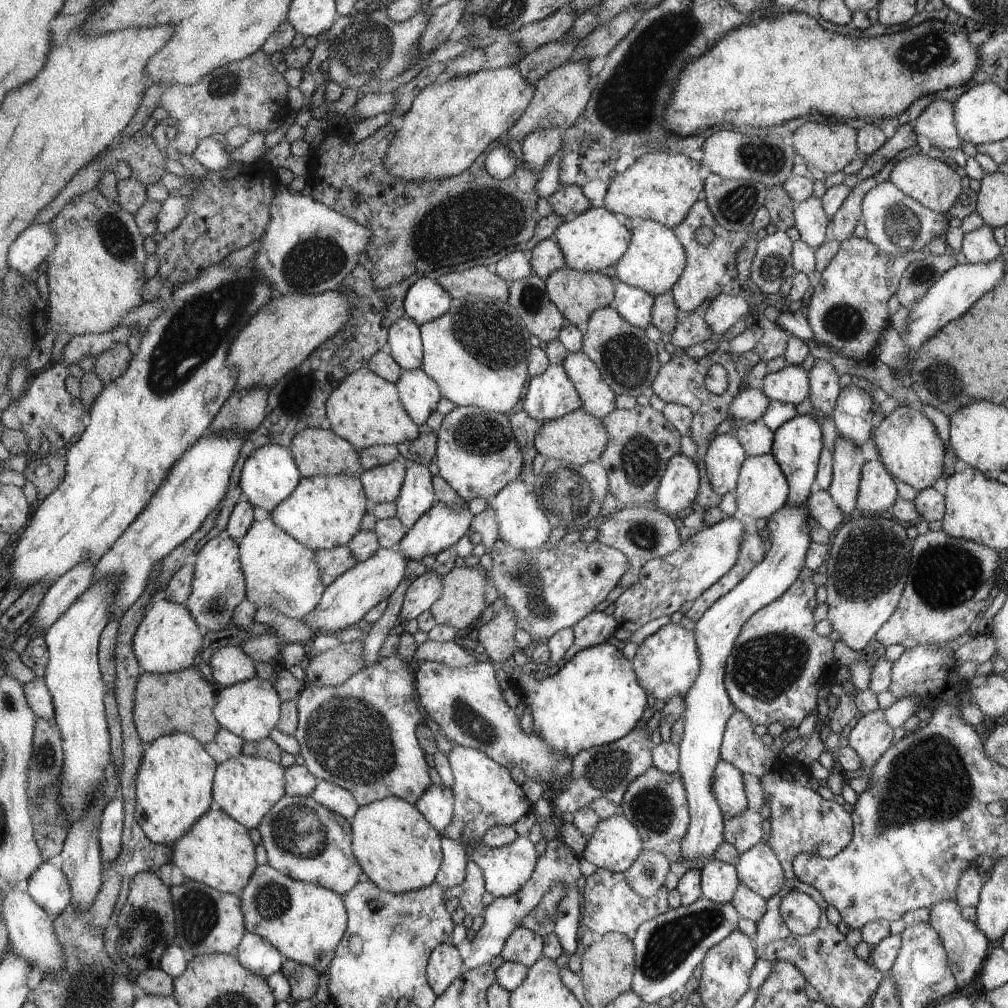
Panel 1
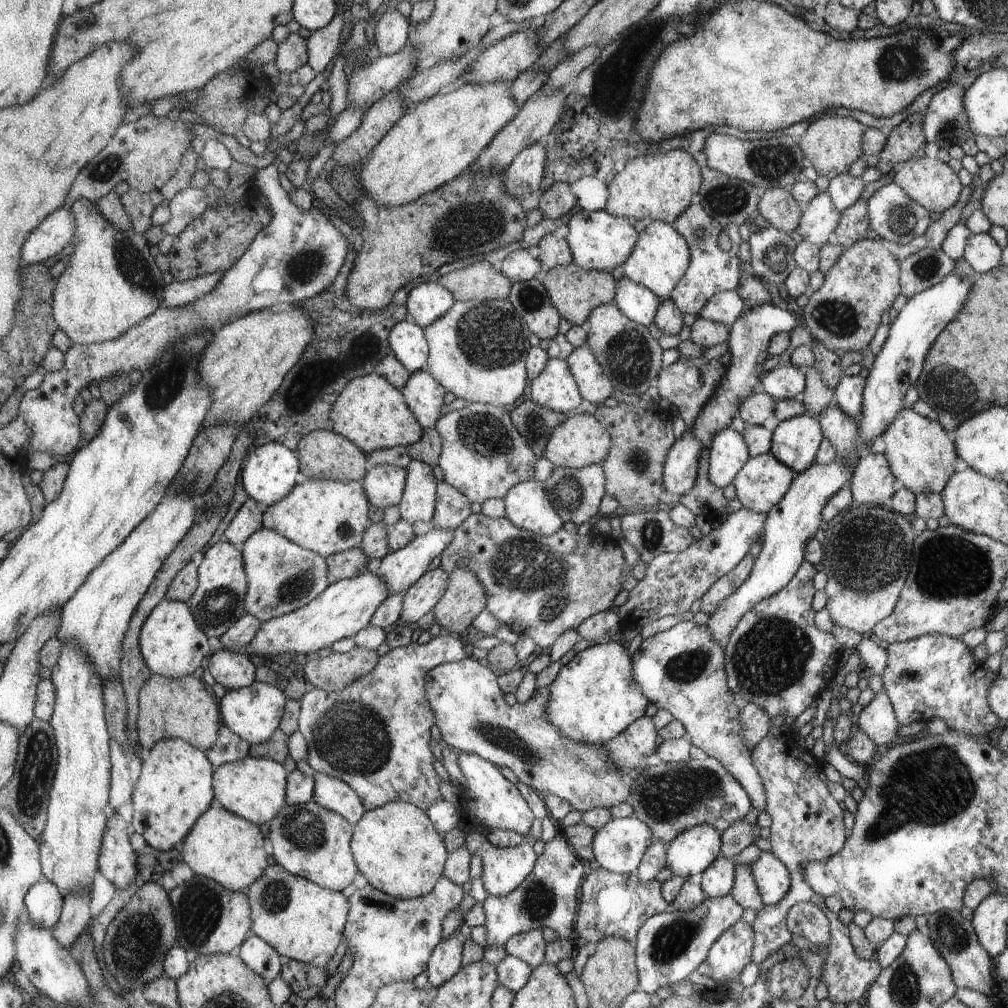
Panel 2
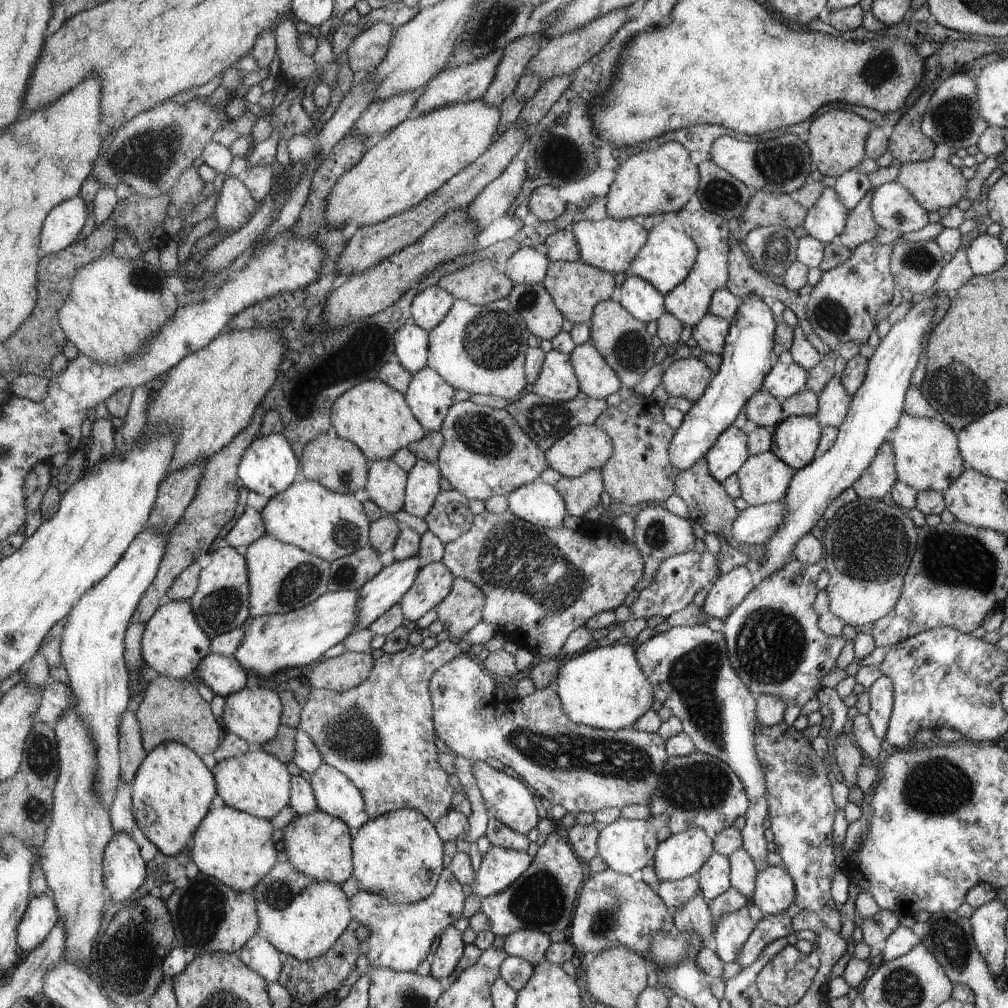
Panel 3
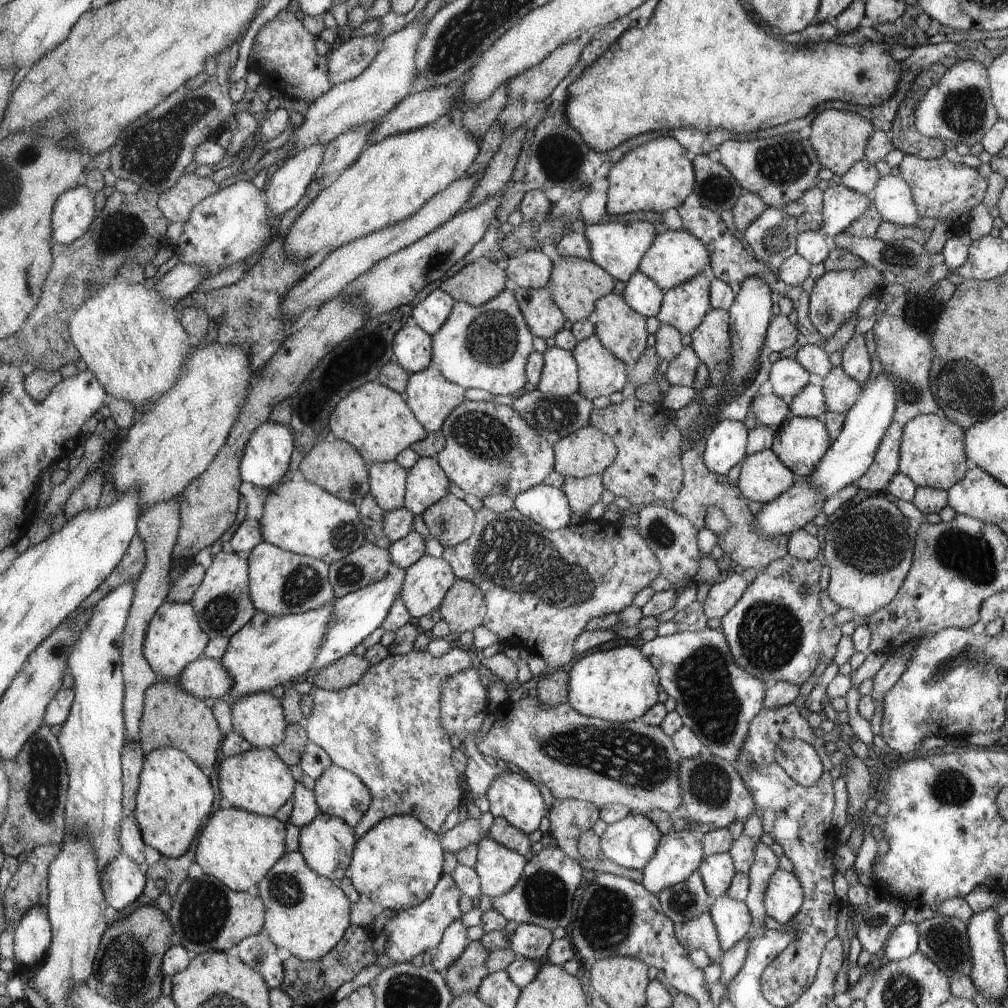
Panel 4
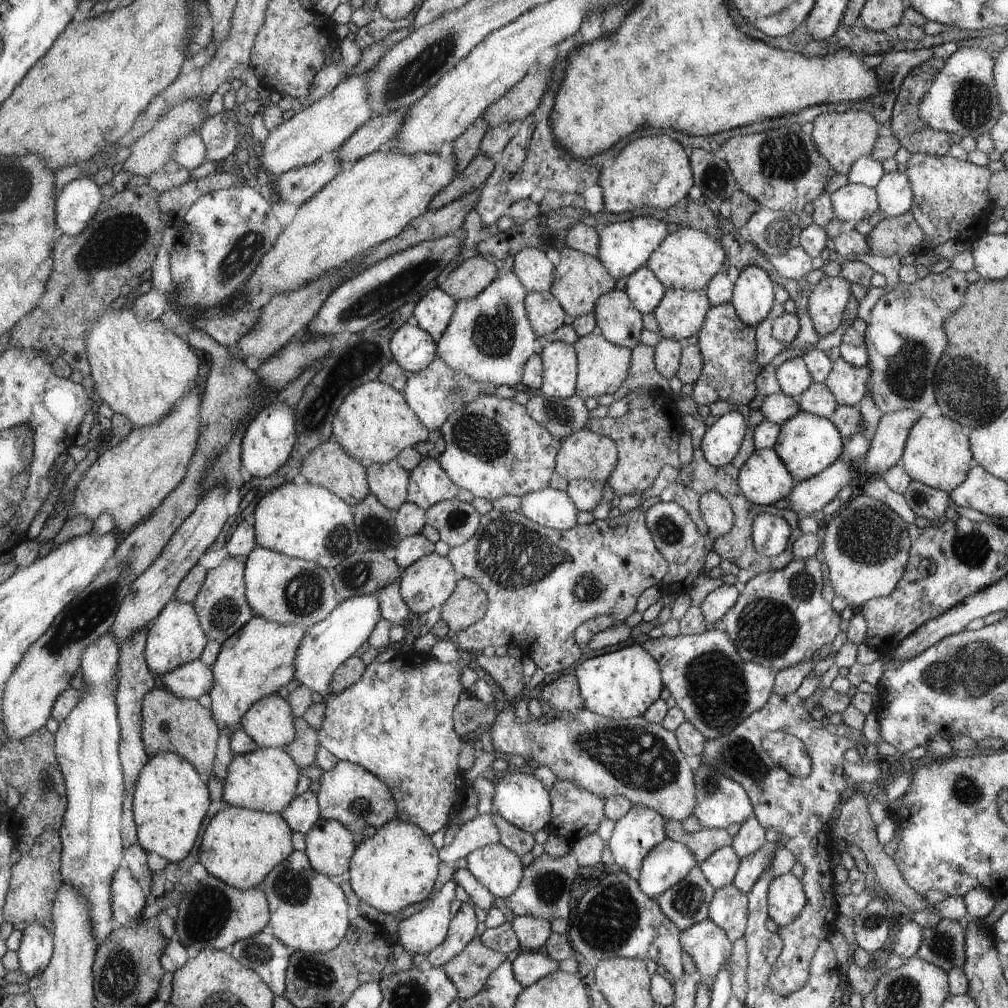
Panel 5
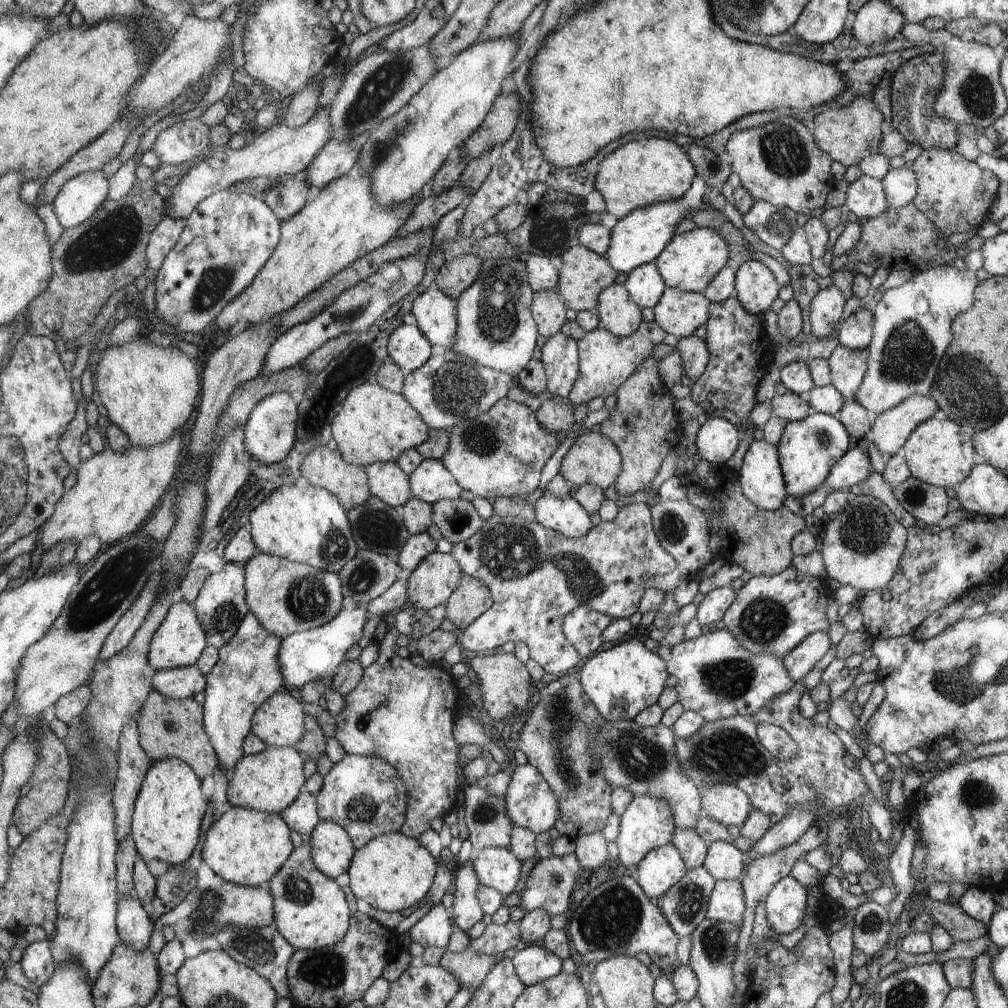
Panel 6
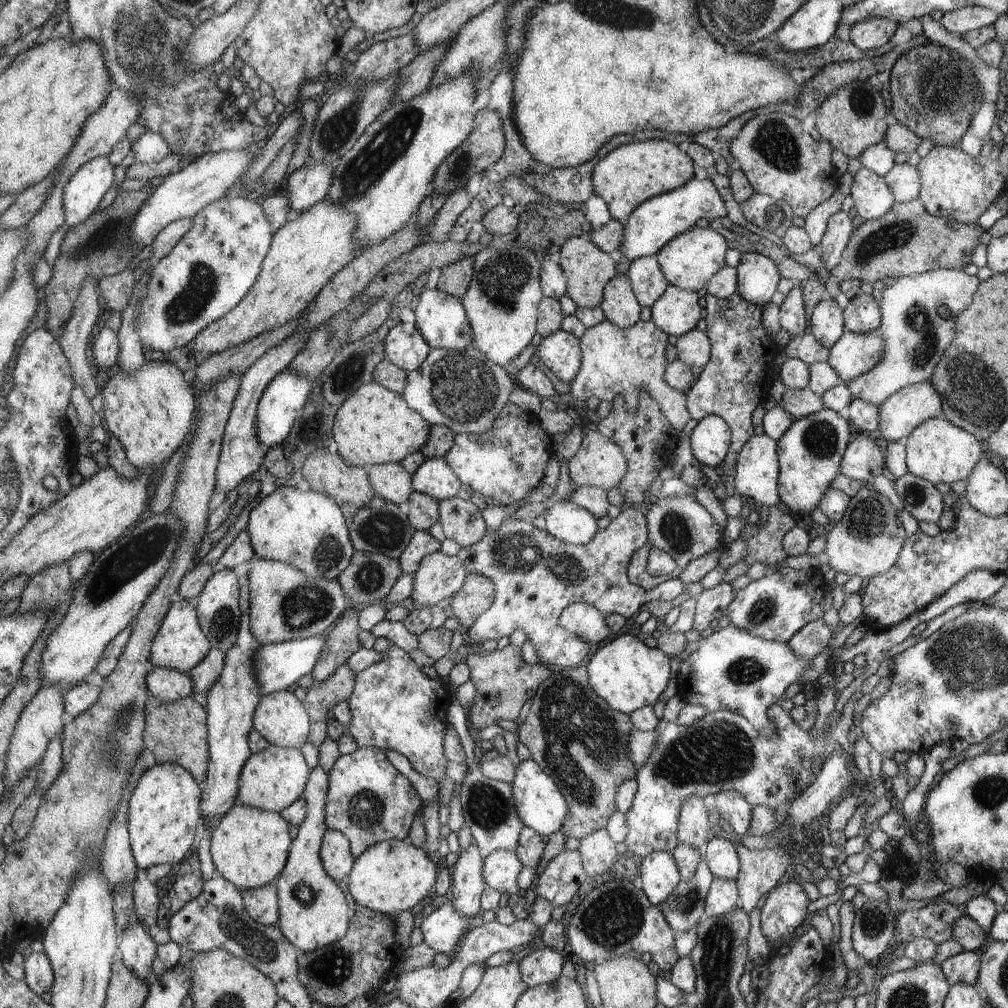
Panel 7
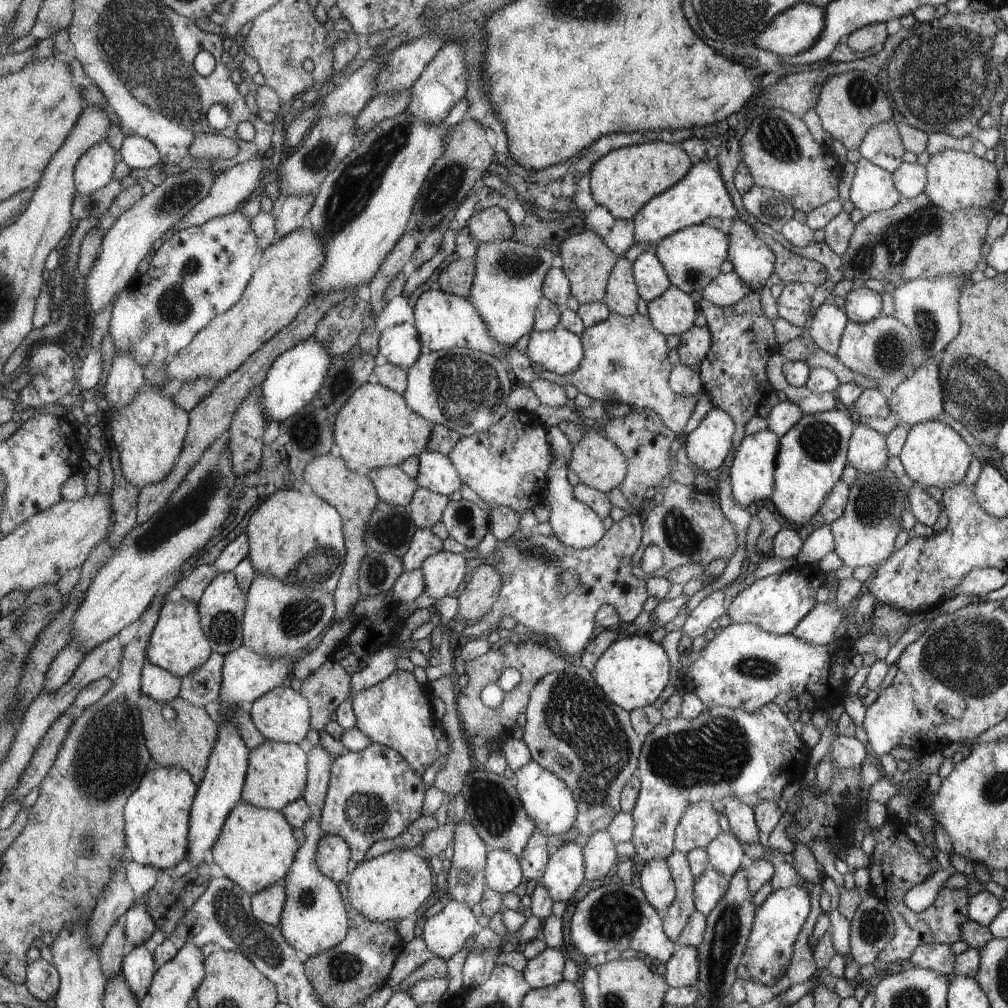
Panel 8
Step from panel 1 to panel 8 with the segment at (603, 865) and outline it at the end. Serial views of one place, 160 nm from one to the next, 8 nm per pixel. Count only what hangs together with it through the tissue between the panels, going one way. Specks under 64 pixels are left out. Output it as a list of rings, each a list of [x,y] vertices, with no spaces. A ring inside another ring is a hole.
[[[771,704],[770,706],[764,706],[762,709],[758,709],[754,712],[748,712],[744,709],[731,709],[728,707],[712,707],[706,708],[700,716],[695,719],[686,720],[679,716],[673,719],[664,718],[658,726],[654,727],[654,730],[643,738],[642,754],[639,756],[639,768],[637,775],[641,782],[639,795],[635,804],[635,807],[631,810],[635,827],[633,830],[633,837],[631,842],[635,846],[635,852],[642,858],[642,860],[651,861],[652,859],[667,859],[675,851],[675,830],[679,826],[680,820],[687,814],[687,808],[700,801],[716,802],[716,800],[722,800],[728,796],[731,799],[738,799],[745,805],[751,805],[753,808],[755,804],[763,803],[764,801],[778,801],[782,796],[782,791],[785,787],[791,783],[802,782],[802,778],[805,776],[804,771],[808,765],[808,757],[811,755],[811,748],[807,747],[802,739],[798,737],[798,734],[792,727],[793,722],[787,716],[784,709],[778,707],[778,705]]]

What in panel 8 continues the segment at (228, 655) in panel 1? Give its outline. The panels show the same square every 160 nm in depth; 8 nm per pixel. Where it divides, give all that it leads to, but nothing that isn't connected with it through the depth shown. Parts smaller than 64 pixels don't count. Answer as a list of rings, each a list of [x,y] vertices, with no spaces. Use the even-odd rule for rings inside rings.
[[[146,663],[142,670],[142,687],[146,697],[167,704],[179,698],[183,679],[159,665]]]

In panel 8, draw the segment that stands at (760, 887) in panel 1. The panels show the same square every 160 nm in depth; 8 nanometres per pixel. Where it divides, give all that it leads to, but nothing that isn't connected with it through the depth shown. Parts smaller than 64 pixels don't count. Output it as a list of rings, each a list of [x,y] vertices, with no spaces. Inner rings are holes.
[[[799,886],[774,890],[759,907],[755,908],[752,930],[740,962],[756,984],[775,985],[779,976],[787,972],[796,954],[794,945],[800,934],[800,928],[811,910],[810,896],[804,887]]]

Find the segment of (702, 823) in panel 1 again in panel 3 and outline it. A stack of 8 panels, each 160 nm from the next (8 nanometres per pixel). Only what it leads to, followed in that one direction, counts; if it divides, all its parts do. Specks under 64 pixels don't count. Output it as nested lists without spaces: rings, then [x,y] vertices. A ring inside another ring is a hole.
[[[935,296],[928,299],[916,297],[903,320],[891,326],[869,359],[863,386],[851,396],[850,410],[839,426],[834,444],[824,454],[817,454],[807,467],[795,471],[794,480],[782,500],[785,504],[783,524],[764,545],[767,553],[761,565],[767,577],[787,563],[788,558],[792,557],[796,542],[810,533],[810,529],[824,516],[823,512],[830,504],[865,474],[879,448],[888,442],[890,432],[898,426],[904,413],[907,388],[911,386],[910,378],[918,366],[918,357],[922,352],[922,339],[932,330],[929,326],[933,319]],[[694,827],[681,833],[672,833],[662,841],[651,864],[659,882],[677,881],[686,879],[688,875],[696,875],[714,853],[712,836]]]

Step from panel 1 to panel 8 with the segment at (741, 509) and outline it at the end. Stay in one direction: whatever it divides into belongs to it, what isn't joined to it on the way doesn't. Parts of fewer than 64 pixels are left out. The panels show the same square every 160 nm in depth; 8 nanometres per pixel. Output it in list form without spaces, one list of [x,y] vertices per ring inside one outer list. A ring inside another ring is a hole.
[[[772,429],[746,435],[739,442],[732,466],[729,468],[729,479],[732,496],[741,507],[748,507],[751,502],[761,504],[766,498],[771,497],[774,490],[773,474],[780,445],[780,436],[772,432]]]

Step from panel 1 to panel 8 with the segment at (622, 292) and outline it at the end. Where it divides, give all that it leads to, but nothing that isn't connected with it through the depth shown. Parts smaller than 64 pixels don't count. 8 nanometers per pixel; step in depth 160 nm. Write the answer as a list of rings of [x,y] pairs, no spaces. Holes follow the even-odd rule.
[[[655,251],[641,253],[633,262],[633,277],[640,298],[649,303],[662,295],[671,286],[662,263],[656,258]]]

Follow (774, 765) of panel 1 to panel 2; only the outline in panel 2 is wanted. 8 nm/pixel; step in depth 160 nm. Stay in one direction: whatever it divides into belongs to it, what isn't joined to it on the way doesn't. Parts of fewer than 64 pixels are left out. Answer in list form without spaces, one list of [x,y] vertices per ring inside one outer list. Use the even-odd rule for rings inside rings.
[[[748,703],[741,709],[741,727],[745,743],[753,754],[753,748],[768,734],[773,727],[770,716],[760,705]]]

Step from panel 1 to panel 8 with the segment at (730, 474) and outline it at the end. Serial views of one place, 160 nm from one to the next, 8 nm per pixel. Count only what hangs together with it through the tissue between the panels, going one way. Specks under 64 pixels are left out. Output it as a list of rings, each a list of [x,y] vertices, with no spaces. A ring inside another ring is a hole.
[[[712,407],[697,428],[686,436],[684,450],[693,468],[713,474],[722,466],[735,436],[735,420],[724,409]]]

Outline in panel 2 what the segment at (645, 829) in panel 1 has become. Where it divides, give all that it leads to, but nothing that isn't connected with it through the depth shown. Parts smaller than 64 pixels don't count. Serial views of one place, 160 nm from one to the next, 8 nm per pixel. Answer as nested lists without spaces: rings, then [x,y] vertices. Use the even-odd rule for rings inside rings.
[[[714,757],[690,758],[677,763],[659,763],[654,766],[644,767],[637,776],[629,778],[626,782],[632,788],[630,802],[634,807],[634,816],[643,820],[653,832],[654,839],[667,844],[671,843],[678,835],[696,825],[709,824],[720,833],[730,828],[733,824],[741,822],[752,808],[751,800],[744,787],[734,778],[734,775]]]

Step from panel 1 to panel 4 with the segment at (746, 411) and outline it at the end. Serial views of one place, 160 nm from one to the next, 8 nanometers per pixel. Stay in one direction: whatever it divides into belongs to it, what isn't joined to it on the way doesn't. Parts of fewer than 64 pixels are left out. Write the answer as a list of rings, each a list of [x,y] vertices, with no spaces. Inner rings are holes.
[[[764,394],[754,397],[751,402],[754,416],[759,425],[778,428],[791,414],[791,408],[786,401],[776,394]]]

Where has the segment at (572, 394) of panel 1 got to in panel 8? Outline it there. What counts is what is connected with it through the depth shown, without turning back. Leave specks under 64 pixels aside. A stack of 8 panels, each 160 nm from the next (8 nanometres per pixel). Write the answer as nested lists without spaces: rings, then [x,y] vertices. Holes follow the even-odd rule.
[[[553,328],[549,331],[536,331],[530,333],[529,344],[526,355],[532,364],[541,366],[544,374],[555,378],[557,376],[567,376],[574,372],[583,362],[585,353],[582,336],[565,328]]]

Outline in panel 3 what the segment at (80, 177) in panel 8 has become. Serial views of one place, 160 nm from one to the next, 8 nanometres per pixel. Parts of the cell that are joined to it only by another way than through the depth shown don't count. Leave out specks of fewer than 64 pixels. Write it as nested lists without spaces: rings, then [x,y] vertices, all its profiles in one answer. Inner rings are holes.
[[[75,196],[57,204],[42,226],[40,255],[57,253],[74,244],[88,218],[88,206],[83,196]]]

